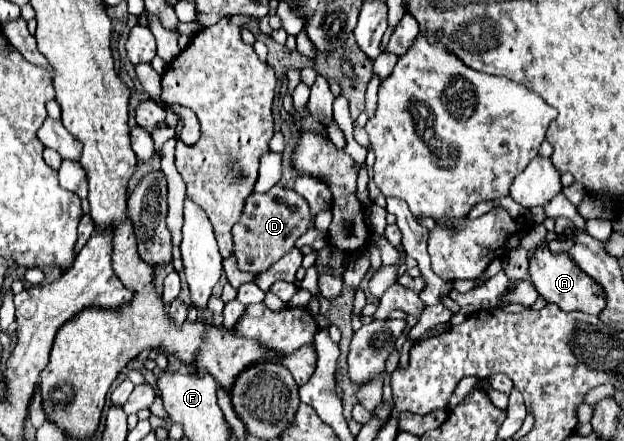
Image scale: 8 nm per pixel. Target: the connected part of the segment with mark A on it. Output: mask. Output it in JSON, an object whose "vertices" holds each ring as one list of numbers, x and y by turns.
{"vertices":[[547,242,545,246,535,248,531,260,529,260,529,278,533,282,533,286,537,288,537,292,547,298,549,302,557,304,561,310,565,312,573,312,573,310,581,310,587,314,601,314,601,310,605,308,605,290,599,282,595,282,591,276,587,276,567,252,555,254,549,250]]}

